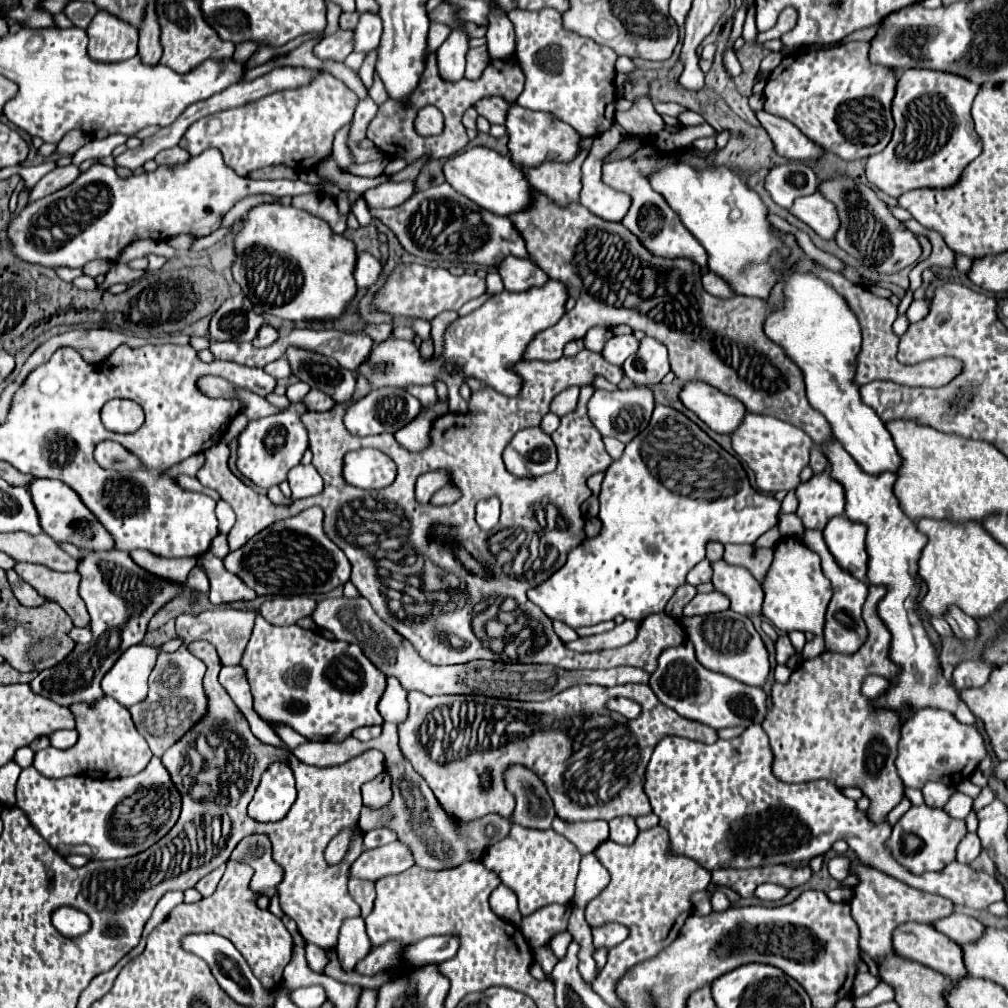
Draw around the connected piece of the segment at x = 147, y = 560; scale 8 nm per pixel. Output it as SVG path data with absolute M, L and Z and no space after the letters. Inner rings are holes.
M133 550L129 556L147 572L180 584L185 582L189 570L197 564L195 558L161 558L145 550Z

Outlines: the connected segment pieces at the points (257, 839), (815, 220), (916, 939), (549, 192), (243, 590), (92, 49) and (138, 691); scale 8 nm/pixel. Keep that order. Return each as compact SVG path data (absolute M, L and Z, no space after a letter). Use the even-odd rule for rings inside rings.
M251 834L243 838L229 860L249 864L255 870L251 884L259 890L273 890L283 878L283 870L271 858L271 840L265 834Z
M821 192L797 198L789 212L797 216L801 222L809 224L825 240L833 240L841 228L835 204L829 202Z
M907 922L893 932L895 952L903 958L915 960L951 980L967 976L963 948L933 926Z
M589 149L579 154L577 160L569 166L561 166L557 162L545 162L545 166L537 166L537 170L523 170L525 178L529 178L529 184L547 196L557 206L569 206L573 202L579 202L579 180L581 180L581 162Z
M205 552L199 558L199 566L205 570L211 592L209 600L211 604L227 604L227 602L239 602L239 600L255 600L257 594L237 576L225 570L222 559L213 556L211 552Z
M99 10L91 24L87 26L89 36L89 58L97 62L121 62L137 56L137 38L139 32L111 16L109 12Z
M167 642L161 646L145 646L145 644L131 646L127 652L121 654L115 666L101 680L103 692L115 698L125 708L131 708L133 704L145 700L149 692L147 678L161 650L167 652Z

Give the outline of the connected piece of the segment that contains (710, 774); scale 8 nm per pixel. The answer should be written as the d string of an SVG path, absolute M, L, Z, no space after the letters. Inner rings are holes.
M761 724L749 726L741 736L733 740L717 740L715 744L701 744L679 736L663 738L651 756L645 774L645 794L651 800L653 812L659 816L659 824L671 836L671 850L695 860L707 870L715 868L755 868L783 862L811 860L813 856L825 854L837 840L847 840L849 848L857 858L905 884L949 898L953 904L965 904L975 910L985 910L991 902L1003 900L1003 886L995 876L977 872L965 864L951 862L941 872L925 872L921 876L905 872L885 850L885 840L891 834L889 822L875 824L865 812L861 812L855 800L849 800L841 788L829 780L813 780L805 784L787 784L773 774L773 752L769 738Z

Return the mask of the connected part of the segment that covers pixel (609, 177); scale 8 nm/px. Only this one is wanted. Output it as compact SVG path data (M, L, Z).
M641 142L641 148L637 152L633 152L627 158L619 158L619 160L609 160L603 164L603 182L619 192L625 192L631 196L631 208L623 218L623 224L635 234L639 236L639 240L657 256L665 256L665 258L677 258L677 256L685 256L695 260L701 270L707 270L707 258L709 254L705 252L705 248L697 242L697 238L693 238L693 234L689 234L689 230L681 224L679 214L675 214L675 210L671 210L665 202L665 198L655 192L649 184L649 176L665 166L669 166L671 162L685 162L689 166L693 166L695 170L707 170L709 164L705 158L693 154L693 146L687 148L677 148L673 152L661 152L653 142Z

